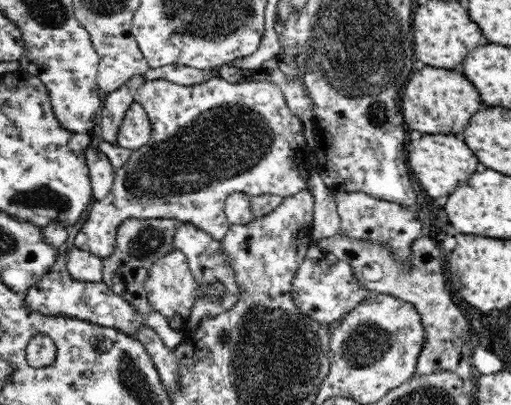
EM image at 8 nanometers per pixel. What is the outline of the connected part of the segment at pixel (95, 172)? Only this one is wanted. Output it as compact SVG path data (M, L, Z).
M99 148L85 151L88 165L92 196L94 201L101 201L111 193L114 182L114 170L110 159Z

